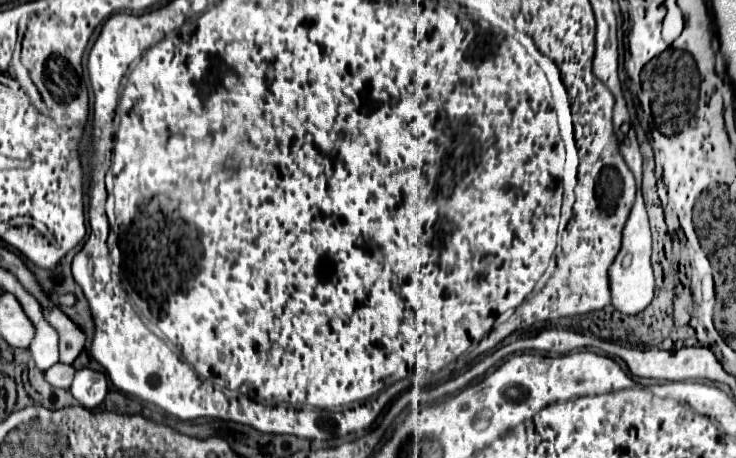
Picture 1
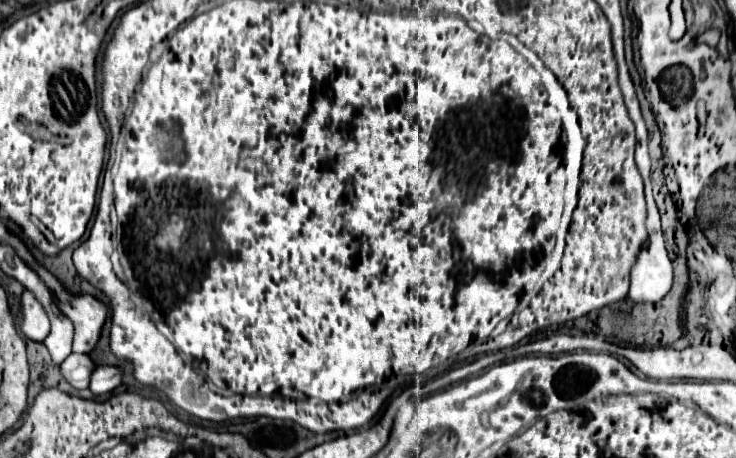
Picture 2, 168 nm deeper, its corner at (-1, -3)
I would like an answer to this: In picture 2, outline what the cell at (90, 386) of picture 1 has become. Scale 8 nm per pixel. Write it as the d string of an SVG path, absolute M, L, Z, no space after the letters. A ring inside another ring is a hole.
M96 367L90 377L88 389L94 397L100 397L114 391L120 385L120 379L122 379L122 371L118 367Z

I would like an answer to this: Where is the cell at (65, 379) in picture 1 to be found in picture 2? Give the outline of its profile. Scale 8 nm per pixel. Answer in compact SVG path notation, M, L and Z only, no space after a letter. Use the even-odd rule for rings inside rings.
M72 353L64 363L60 365L62 377L74 387L74 389L86 389L90 381L90 373L94 369L94 363L90 361L88 355L78 355Z

